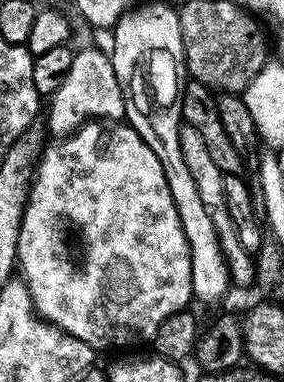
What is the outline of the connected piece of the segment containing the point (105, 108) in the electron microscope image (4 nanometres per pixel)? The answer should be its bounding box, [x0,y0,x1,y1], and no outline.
[51,47,126,132]

